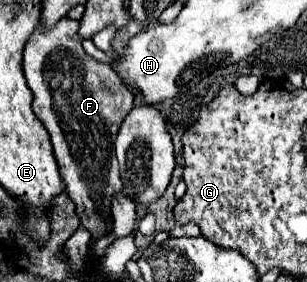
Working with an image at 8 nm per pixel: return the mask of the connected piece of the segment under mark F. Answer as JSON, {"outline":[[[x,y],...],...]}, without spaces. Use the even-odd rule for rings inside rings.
{"outline":[[[68,17],[60,19],[52,29],[42,27],[42,23],[34,29],[34,33],[30,35],[24,47],[22,67],[24,67],[28,87],[34,95],[32,109],[52,137],[54,155],[56,155],[66,191],[70,199],[76,203],[78,215],[82,217],[82,227],[90,231],[92,239],[98,239],[102,237],[102,231],[106,229],[104,219],[110,213],[110,197],[122,191],[118,161],[114,159],[114,139],[118,135],[122,119],[132,109],[134,93],[122,83],[118,73],[112,71],[110,65],[96,61],[82,49],[82,39],[78,37],[78,21],[72,21]]]}

